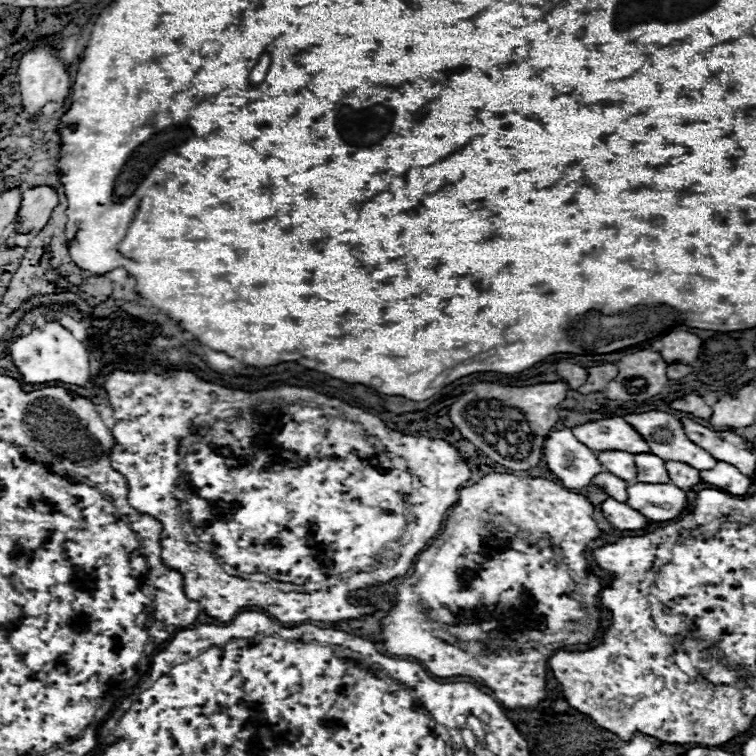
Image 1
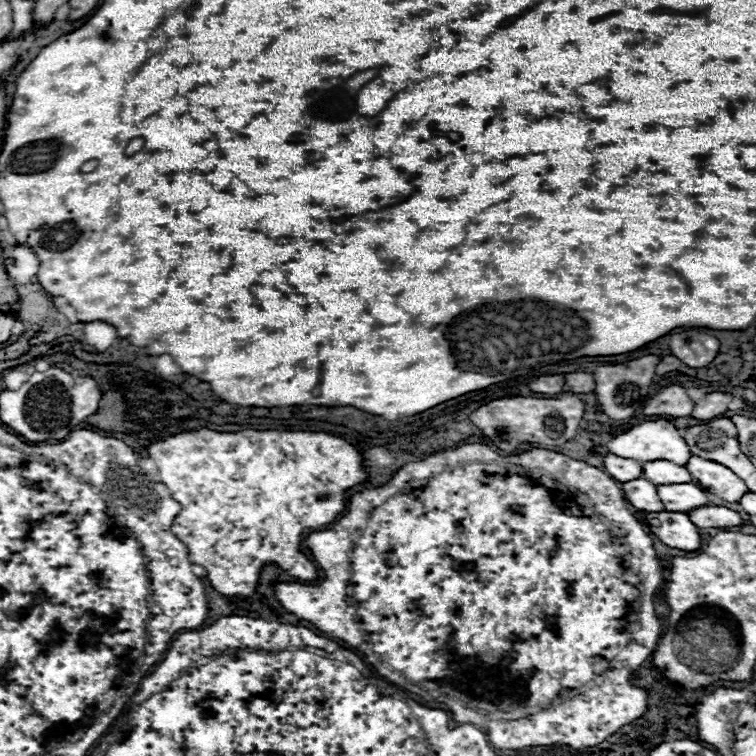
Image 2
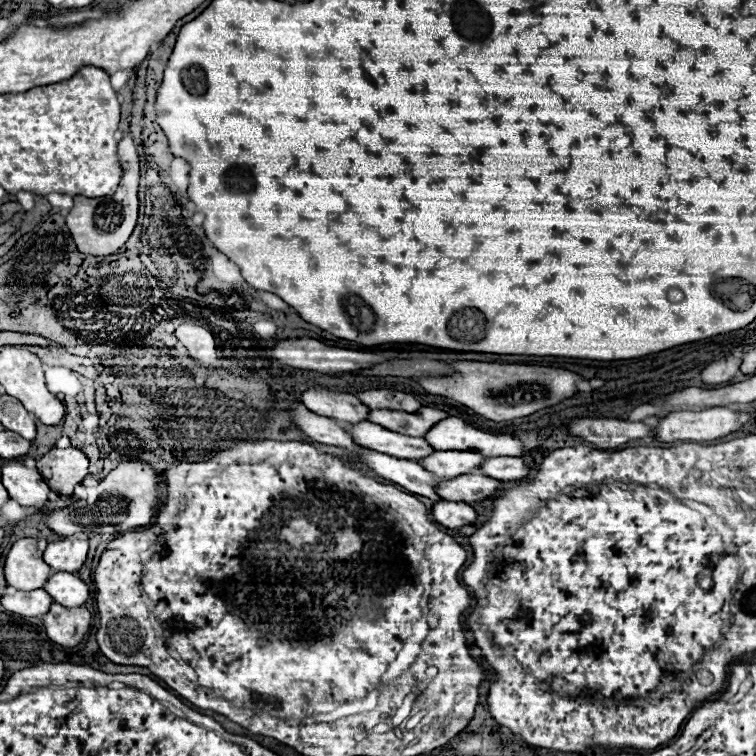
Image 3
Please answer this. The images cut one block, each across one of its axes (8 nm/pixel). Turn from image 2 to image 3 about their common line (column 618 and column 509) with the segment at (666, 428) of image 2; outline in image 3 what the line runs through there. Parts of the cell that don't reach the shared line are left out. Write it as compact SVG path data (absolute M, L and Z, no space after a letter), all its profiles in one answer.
M446 418L438 422L428 434L426 442L434 450L460 450L460 452L480 452L486 458L492 456L522 456L524 444L516 436L482 432L460 418Z

